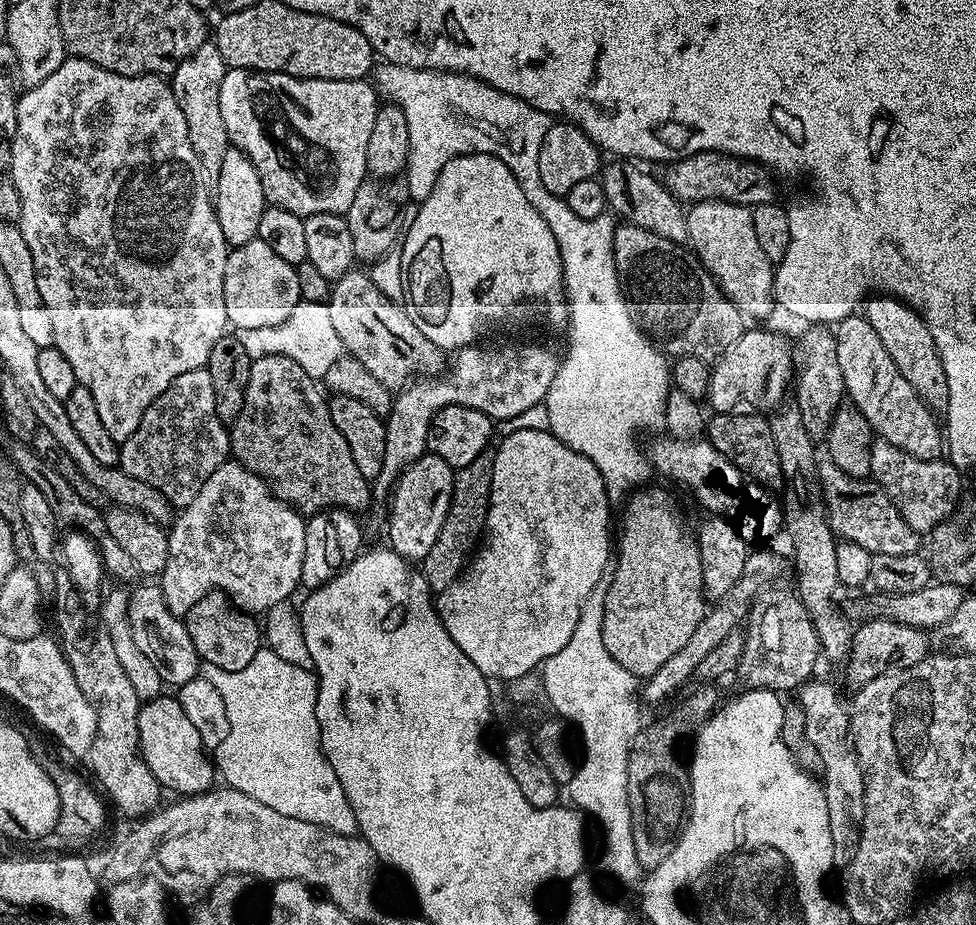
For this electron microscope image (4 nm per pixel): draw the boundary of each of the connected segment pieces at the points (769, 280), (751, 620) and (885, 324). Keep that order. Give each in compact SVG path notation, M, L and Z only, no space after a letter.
M703 200L691 205L687 209L688 238L691 251L695 252L696 259L703 264L704 269L716 280L716 285L724 292L724 297L741 312L744 317L752 322L764 322L771 314L776 303L776 274L774 262L766 258L762 245L758 242L758 233L754 230L752 208L742 204L731 204L725 200Z
M776 587L763 588L748 611L744 649L734 676L744 683L745 689L769 688L771 692L785 694L813 679L816 659L821 659L822 653L810 614L799 596L791 587Z
M883 294L869 295L862 305L862 314L866 322L874 326L882 346L886 346L886 354L890 354L894 366L898 366L898 374L902 374L902 378L910 382L914 394L922 398L922 402L931 412L947 413L950 406L950 385L946 382L946 370L942 366L942 358L938 358L938 346L934 346L934 334L930 334L920 314L895 296Z

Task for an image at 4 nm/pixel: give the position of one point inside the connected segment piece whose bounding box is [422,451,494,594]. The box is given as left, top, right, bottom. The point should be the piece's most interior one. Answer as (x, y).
(461, 534)

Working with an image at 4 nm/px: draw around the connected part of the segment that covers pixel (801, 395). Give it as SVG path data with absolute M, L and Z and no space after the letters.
M808 326L803 330L805 332L801 334L800 341L797 339L794 344L794 358L798 363L794 376L794 406L802 414L802 422L806 430L810 430L813 440L820 442L827 437L836 409L845 399L844 379L842 366L838 366L835 331L828 326Z

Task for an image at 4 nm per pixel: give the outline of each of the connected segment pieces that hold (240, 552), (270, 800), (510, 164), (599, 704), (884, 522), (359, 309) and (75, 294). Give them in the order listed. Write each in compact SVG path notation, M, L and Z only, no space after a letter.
M226 462L222 466L218 466L218 470L214 470L214 474L210 474L210 478L206 478L202 490L196 492L194 502L187 504L179 515L171 521L168 528L168 557L166 558L166 566L158 573L158 583L166 602L172 606L172 611L181 618L190 610L190 606L194 602L198 602L206 594L217 590L223 590L225 595L232 598L233 603L246 612L266 614L274 606L278 606L278 602L289 599L295 588L301 587L302 554L306 554L305 517L297 512L288 501L277 498L272 489L269 488L268 483L258 474L254 474L246 465L239 462Z
M261 646L258 654L254 654L254 658L250 658L250 666L242 666L242 670L218 670L218 666L204 664L202 675L204 679L210 682L210 686L215 686L218 689L218 694L222 694L222 702L226 702L226 718L230 718L230 734L226 738L226 742L222 742L222 746L214 749L214 768L219 779L221 776L224 779L221 781L227 787L238 790L242 794L250 794L250 798L278 810L278 814L286 814L286 818L302 818L302 822L310 822L323 828L331 828L332 831L343 836L357 835L358 825L354 818L354 810L346 798L346 790L342 790L342 782L338 782L338 774L332 769L327 758L324 757L324 751L320 745L320 727L316 717L316 699L318 698L320 685L315 671L312 668L294 666L294 662L286 662L286 658L278 658L278 654L274 654L271 648Z
M380 62L375 65L375 76L377 93L385 101L397 104L402 114L406 114L406 126L410 130L410 154L402 179L408 184L409 201L419 202L430 198L430 190L449 156L481 152L498 158L511 170L514 178L518 178L522 194L526 194L530 206L534 206L534 210L542 214L546 226L550 226L550 234L554 234L558 242L564 267L564 295L568 306L566 327L572 341L568 344L568 353L560 360L560 369L554 374L554 382L550 382L550 390L542 405L542 412L548 415L547 431L570 446L570 450L580 452L590 458L594 466L598 466L609 497L624 498L637 486L647 485L648 475L653 475L654 469L645 449L643 452L636 445L635 432L639 428L659 429L664 423L668 393L673 387L670 360L641 332L628 303L624 301L612 253L613 217L605 214L589 220L578 218L578 214L570 210L565 197L550 194L550 190L540 186L538 150L542 146L542 138L546 138L546 130L550 130L554 122L553 117L530 106L525 100L514 98L462 72L437 72L434 68L411 68Z
M601 581L598 586L594 588L590 592L590 596L586 598L585 602L583 602L582 610L579 612L578 625L574 628L574 633L570 636L569 642L566 642L566 645L561 648L560 652L556 652L553 656L546 659L540 668L540 677L541 677L541 687L542 692L545 692L549 702L552 704L553 708L557 711L555 712L561 719L565 721L571 722L571 720L578 726L581 734L582 734L582 744L584 746L584 758L579 761L579 764L576 767L576 772L574 774L574 778L571 779L571 782L566 785L566 792L568 792L572 798L571 803L581 811L584 811L587 815L594 815L595 818L600 822L604 834L604 852L602 854L602 866L603 868L614 878L624 884L632 884L635 885L642 876L642 869L640 867L640 863L638 862L637 855L635 853L634 847L634 836L633 836L633 820L630 818L630 804L629 804L629 790L627 789L627 775L629 774L629 754L630 754L630 746L633 745L633 740L640 733L644 725L644 718L642 718L642 714L640 712L640 708L642 709L640 703L640 680L639 677L622 666L620 662L614 661L613 656L610 654L608 650L606 650L604 635L602 634L602 618L605 617L604 612L604 604L606 594L608 593L608 585L607 581Z
M824 462L820 464L820 485L828 507L828 521L841 541L854 542L871 553L910 554L919 549L921 537L908 525L906 518L898 514L886 490L875 480L855 480L850 474L842 474L838 466Z
M353 270L334 281L326 303L330 322L338 338L342 338L345 353L362 362L382 386L399 390L405 384L425 374L439 373L445 367L445 353L418 330L413 313L403 303L382 294L367 271Z
M65 58L62 66L58 66L46 82L38 82L38 86L27 89L19 97L18 126L10 137L10 151L14 186L22 202L18 223L22 238L26 238L26 246L30 246L30 255L34 257L38 294L42 294L42 302L46 302L46 311L50 314L54 346L65 356L66 362L70 362L77 384L90 390L90 398L94 398L94 406L98 406L98 415L102 417L110 438L123 442L138 430L142 414L146 414L149 406L160 397L162 390L166 390L166 386L170 386L170 382L174 382L174 378L178 378L178 374L207 365L214 342L218 342L218 338L226 335L230 328L224 297L230 245L226 238L222 238L216 207L210 199L209 181L200 168L194 146L190 146L182 106L178 106L171 83L163 76L123 76L94 62Z

